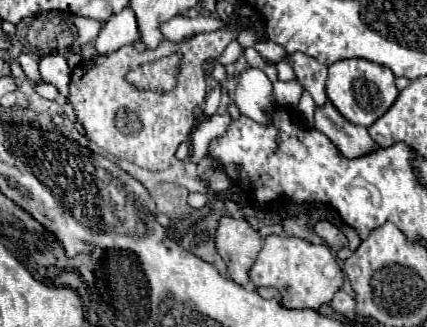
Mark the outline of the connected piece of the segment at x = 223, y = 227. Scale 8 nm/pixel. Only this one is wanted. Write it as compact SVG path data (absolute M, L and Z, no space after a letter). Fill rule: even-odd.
M223 217L217 229L217 251L227 263L229 277L239 283L249 283L249 271L261 251L261 237L247 221Z

